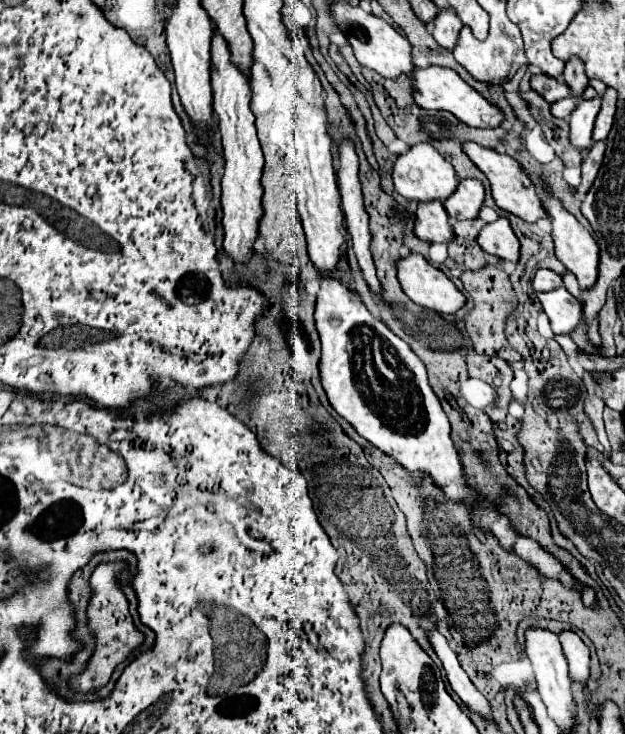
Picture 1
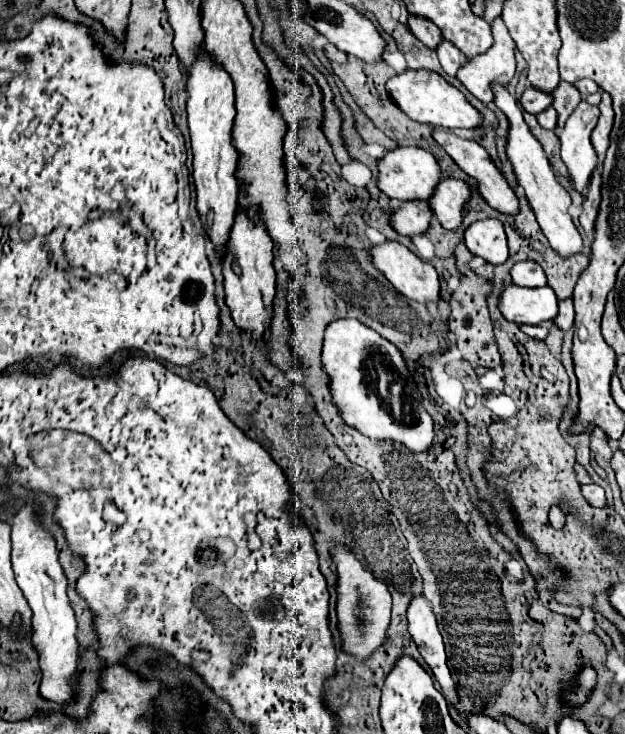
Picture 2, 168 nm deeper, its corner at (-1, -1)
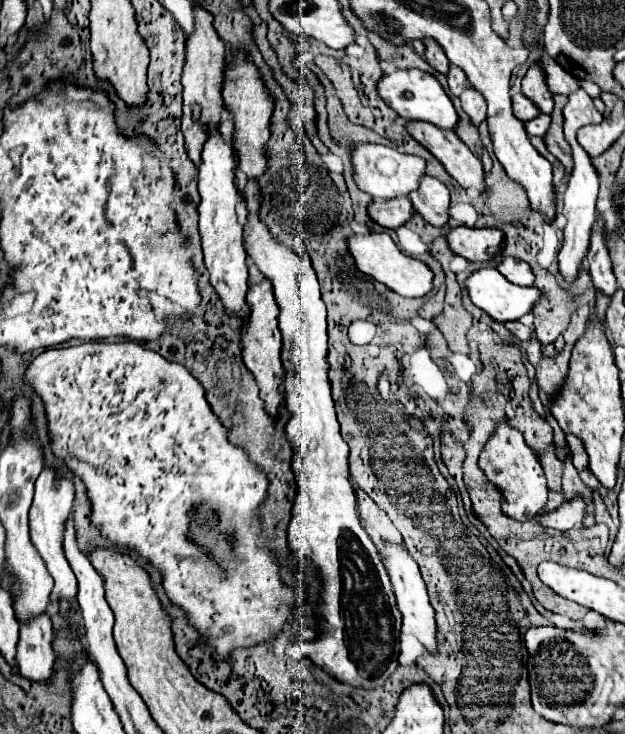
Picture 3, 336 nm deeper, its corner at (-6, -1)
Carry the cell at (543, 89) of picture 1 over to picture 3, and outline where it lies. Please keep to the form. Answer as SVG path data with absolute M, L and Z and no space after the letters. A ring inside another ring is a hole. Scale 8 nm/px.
M513 94L511 96L511 102L513 102L513 114L517 114L517 118L521 122L527 122L527 120L539 116L537 108L533 106L533 102L529 102L523 94Z

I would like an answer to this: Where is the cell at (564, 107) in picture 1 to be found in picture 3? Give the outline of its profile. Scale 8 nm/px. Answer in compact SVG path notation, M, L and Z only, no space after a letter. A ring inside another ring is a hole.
M539 114L537 118L533 118L533 120L525 122L527 134L529 134L529 136L543 136L543 134L545 134L545 130L549 128L549 122L551 122L551 118L549 118L547 114Z

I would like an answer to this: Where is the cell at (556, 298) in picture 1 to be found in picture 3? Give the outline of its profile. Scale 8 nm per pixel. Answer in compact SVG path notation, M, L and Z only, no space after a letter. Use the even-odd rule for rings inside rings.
M491 266L473 272L465 280L465 290L471 302L497 322L519 320L533 308L533 304L541 296L541 292L533 286L523 288L511 284Z

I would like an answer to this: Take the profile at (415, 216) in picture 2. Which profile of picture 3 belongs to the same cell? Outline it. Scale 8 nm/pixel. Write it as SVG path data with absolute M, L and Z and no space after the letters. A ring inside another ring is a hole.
M395 198L395 200L371 200L367 206L367 214L373 222L383 228L399 228L403 226L415 212L409 198Z

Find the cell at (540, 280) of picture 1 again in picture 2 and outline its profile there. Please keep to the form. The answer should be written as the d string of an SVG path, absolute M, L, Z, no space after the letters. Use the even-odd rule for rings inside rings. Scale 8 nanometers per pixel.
M518 262L512 268L512 280L514 284L526 288L538 288L548 284L548 278L544 278L544 270L540 270L540 264L536 262Z

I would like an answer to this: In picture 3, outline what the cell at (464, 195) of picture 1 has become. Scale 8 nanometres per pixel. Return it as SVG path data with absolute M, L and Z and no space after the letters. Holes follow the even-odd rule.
M425 176L419 182L419 188L409 194L409 200L413 202L413 210L419 212L431 226L445 226L449 216L449 190L445 184L441 184L437 178Z

